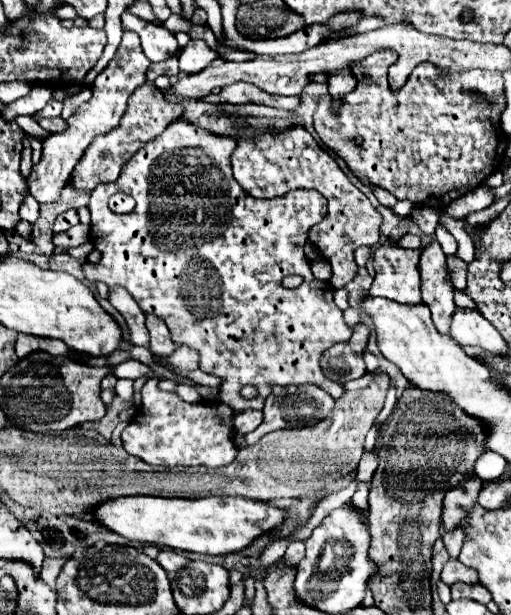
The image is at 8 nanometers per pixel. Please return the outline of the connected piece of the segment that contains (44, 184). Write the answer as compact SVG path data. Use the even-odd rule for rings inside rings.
M124 33L122 43L114 55L114 59L106 65L106 69L94 79L92 83L92 99L88 103L82 103L76 113L68 119L68 129L64 133L54 133L42 141L42 159L38 165L32 167L30 177L26 179L30 195L38 203L54 203L60 199L62 189L70 183L72 171L78 165L80 157L88 149L88 145L94 141L94 137L104 135L116 125L120 125L120 117L126 113L128 97L146 83L146 71L150 67L150 59L146 59L140 39L136 33Z

